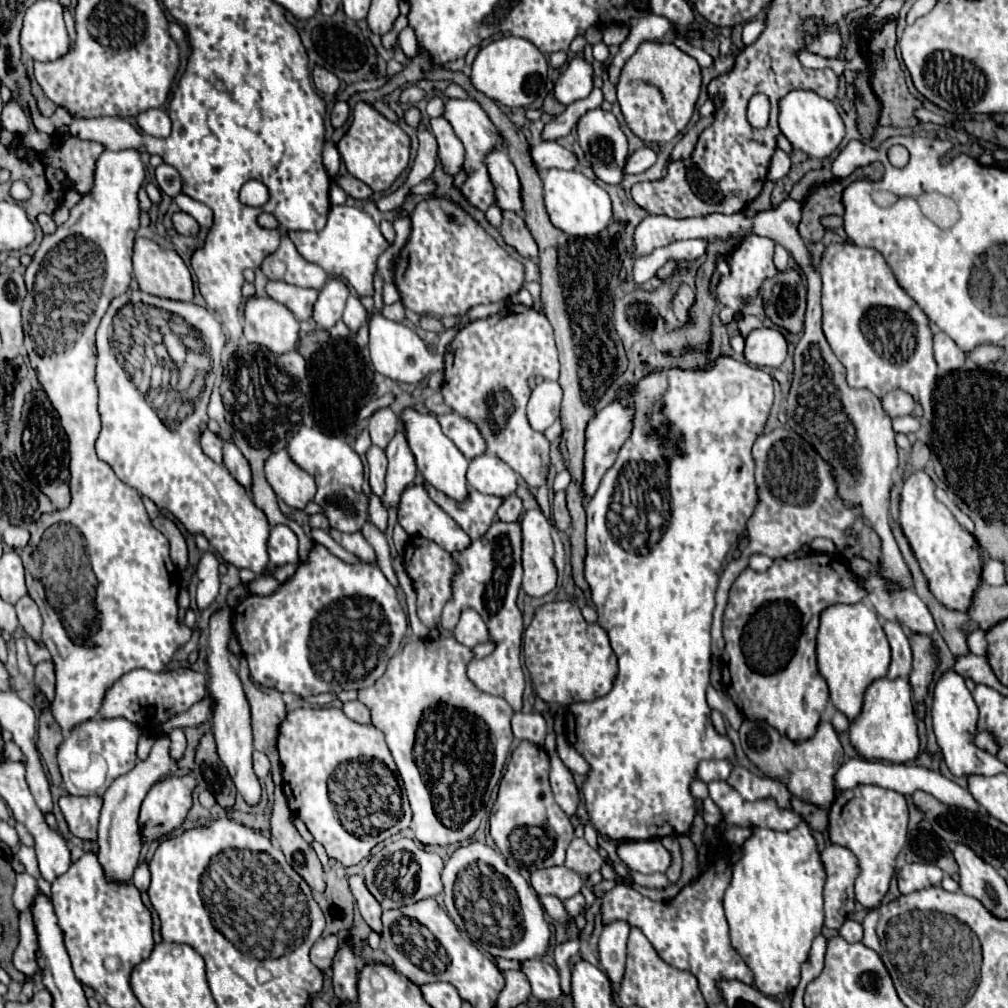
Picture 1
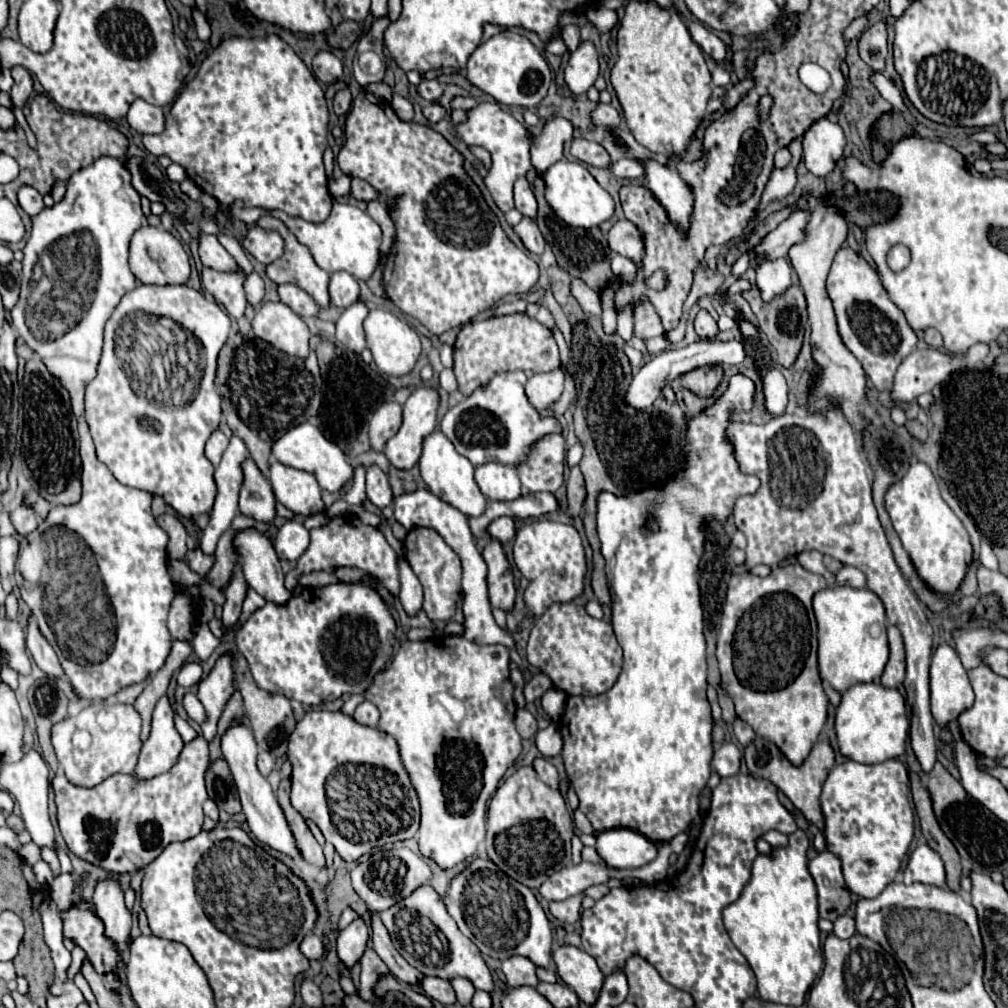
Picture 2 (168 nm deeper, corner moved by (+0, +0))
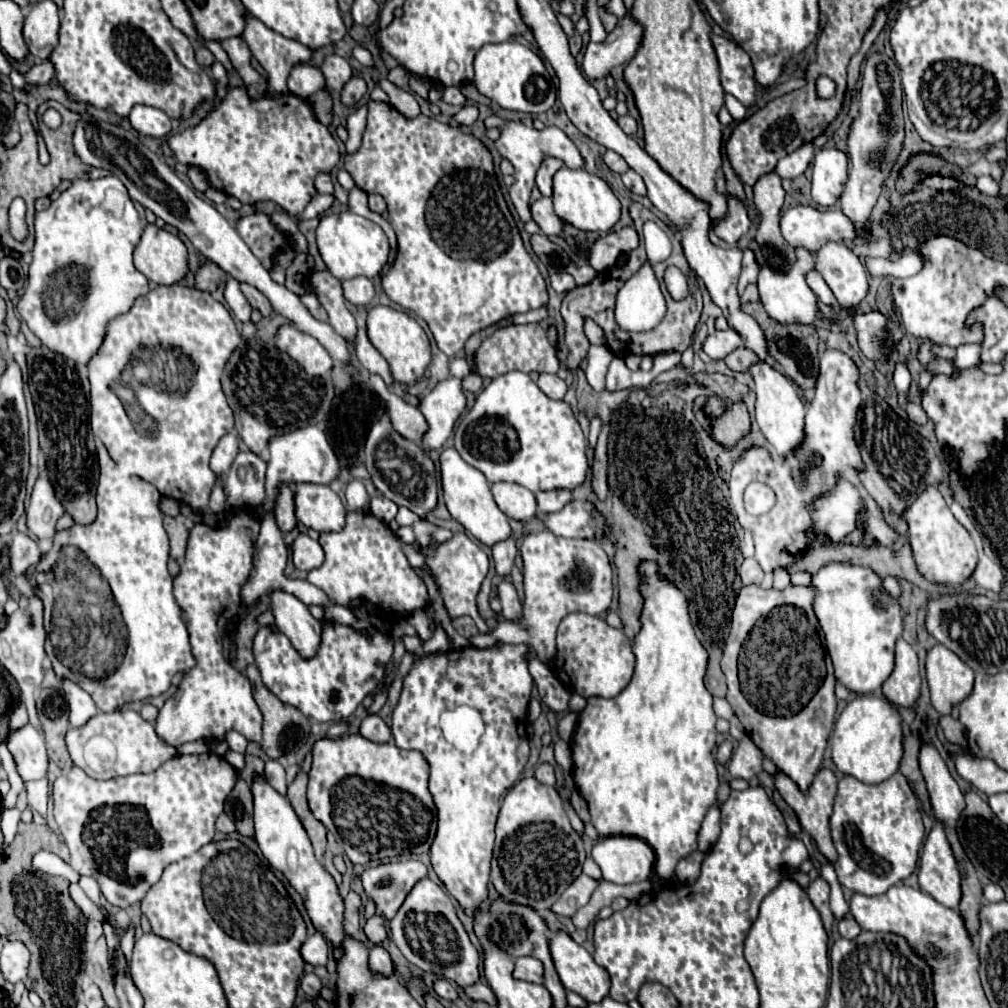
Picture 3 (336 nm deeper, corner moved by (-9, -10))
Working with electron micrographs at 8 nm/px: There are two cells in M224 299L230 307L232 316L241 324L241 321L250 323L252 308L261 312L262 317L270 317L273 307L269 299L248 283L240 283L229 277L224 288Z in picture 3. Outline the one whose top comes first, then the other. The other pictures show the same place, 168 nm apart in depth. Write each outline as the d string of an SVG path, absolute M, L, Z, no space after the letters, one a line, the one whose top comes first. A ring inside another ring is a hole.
M229 277L224 288L224 297L237 323L241 324L241 321L246 321L246 324L249 324L252 308L249 300L242 294L240 282Z
M240 283L240 289L242 294L249 300L251 308L260 311L262 317L270 317L274 311L273 307L269 302L269 299L267 299L261 291L258 291L252 285L248 285L248 283Z

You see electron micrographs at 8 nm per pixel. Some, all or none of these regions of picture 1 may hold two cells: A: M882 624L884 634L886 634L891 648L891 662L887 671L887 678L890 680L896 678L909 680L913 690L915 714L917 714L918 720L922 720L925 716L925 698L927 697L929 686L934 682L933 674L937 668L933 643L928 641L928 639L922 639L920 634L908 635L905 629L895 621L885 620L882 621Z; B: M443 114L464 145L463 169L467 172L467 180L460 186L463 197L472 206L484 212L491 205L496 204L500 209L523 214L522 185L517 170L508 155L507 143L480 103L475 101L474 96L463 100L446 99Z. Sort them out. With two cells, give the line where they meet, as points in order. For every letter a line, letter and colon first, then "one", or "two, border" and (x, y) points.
A: two, border (910, 635), (912, 667), (908, 676), (909, 679)
B: two, border (506, 148), (497, 146), (484, 159), (490, 181), (493, 185), (496, 203)

